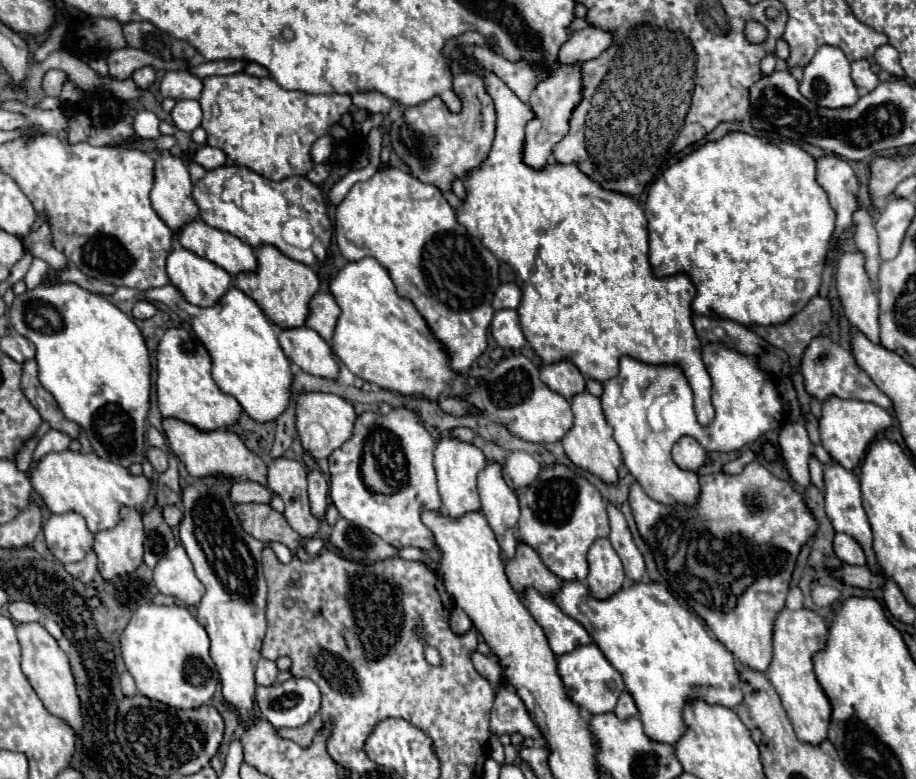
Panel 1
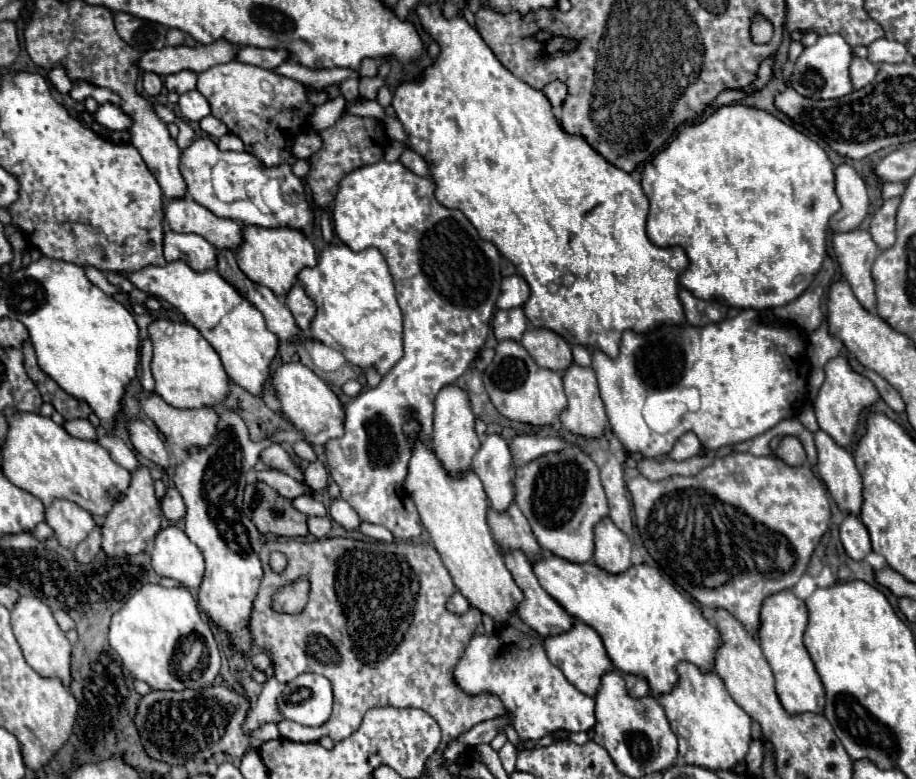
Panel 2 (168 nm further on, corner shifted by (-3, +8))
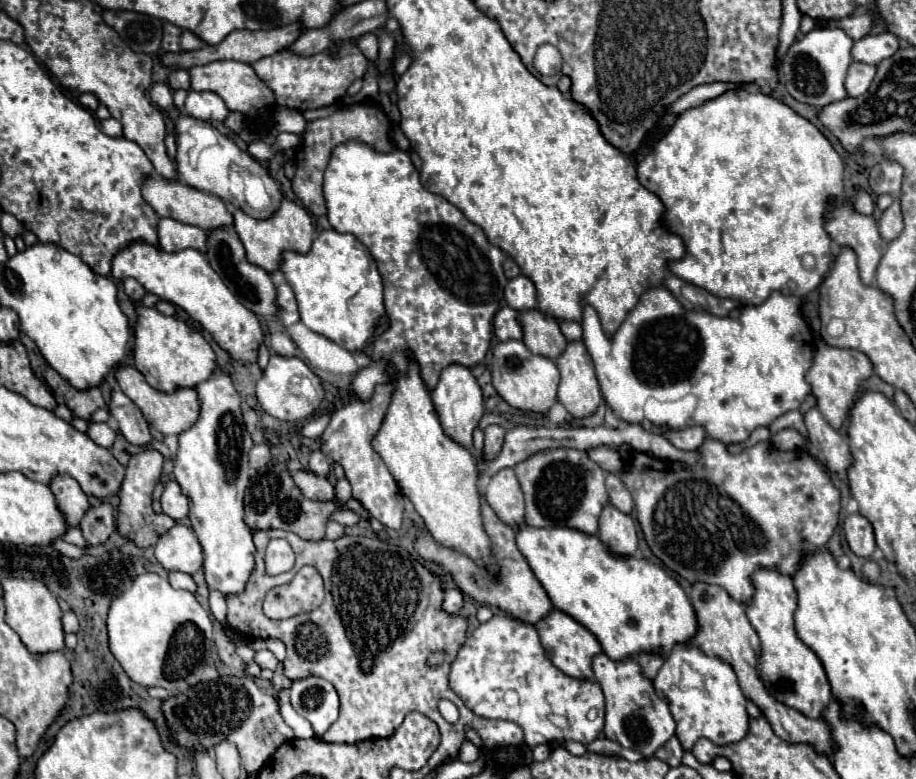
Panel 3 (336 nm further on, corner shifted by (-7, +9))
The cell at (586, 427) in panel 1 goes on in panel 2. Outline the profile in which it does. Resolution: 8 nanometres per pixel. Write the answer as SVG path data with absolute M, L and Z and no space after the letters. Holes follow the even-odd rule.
M571 364L571 368L563 372L563 384L569 398L567 410L561 414L563 430L587 440L601 438L607 428L607 416L595 372L591 368Z

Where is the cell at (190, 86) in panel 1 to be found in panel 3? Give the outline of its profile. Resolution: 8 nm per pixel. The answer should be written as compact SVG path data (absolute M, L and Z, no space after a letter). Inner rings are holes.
M175 69L169 73L167 83L171 89L189 89L189 73L185 69Z

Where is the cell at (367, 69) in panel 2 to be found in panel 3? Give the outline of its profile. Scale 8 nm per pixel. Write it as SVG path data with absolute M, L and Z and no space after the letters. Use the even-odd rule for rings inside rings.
M365 33L357 39L357 45L359 49L363 51L363 55L369 59L369 61L377 61L377 55L379 55L379 43L377 43L377 37L375 33Z

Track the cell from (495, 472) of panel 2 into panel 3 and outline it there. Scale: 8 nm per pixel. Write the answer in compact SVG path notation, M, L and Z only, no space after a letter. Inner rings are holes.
M489 425L485 429L485 447L487 447L487 455L495 455L495 451L499 451L499 447L503 445L503 435L505 429L499 425Z

